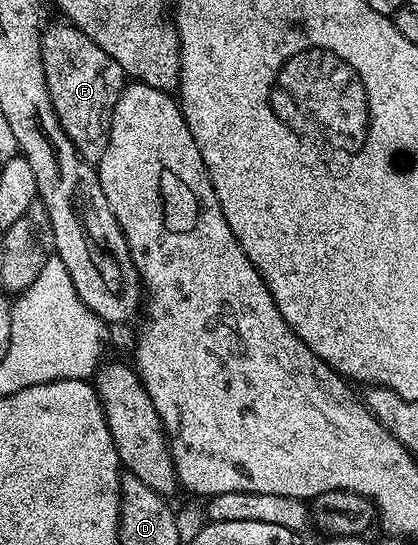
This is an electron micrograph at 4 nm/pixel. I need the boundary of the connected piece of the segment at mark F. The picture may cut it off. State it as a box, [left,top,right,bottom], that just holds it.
[40,22,126,165]

